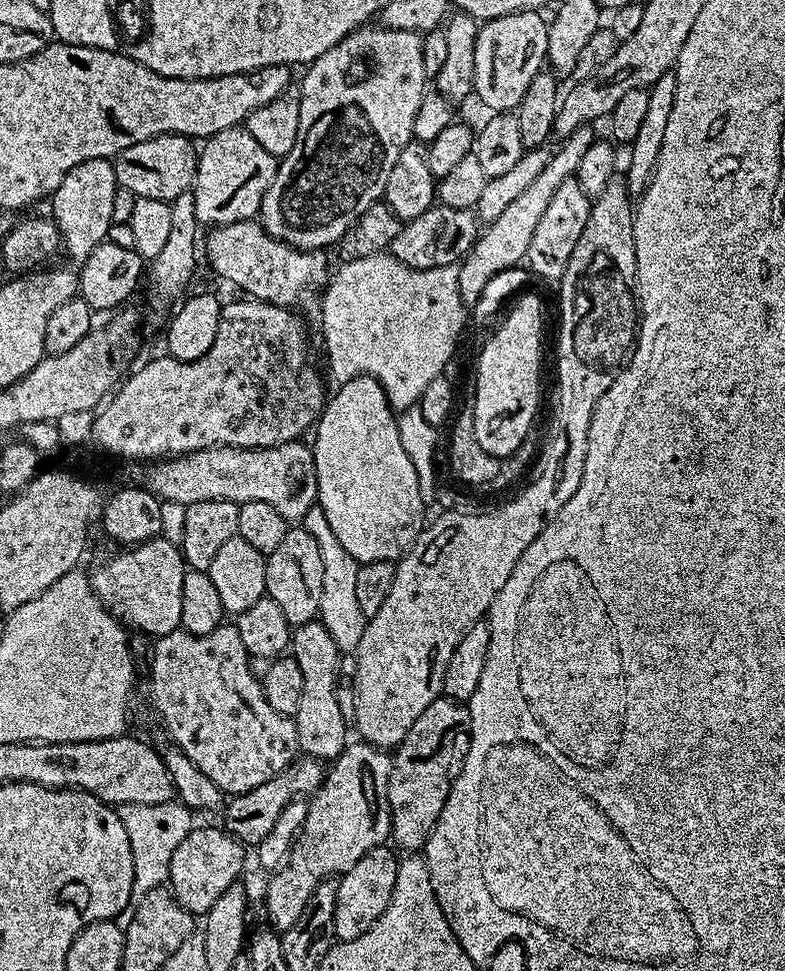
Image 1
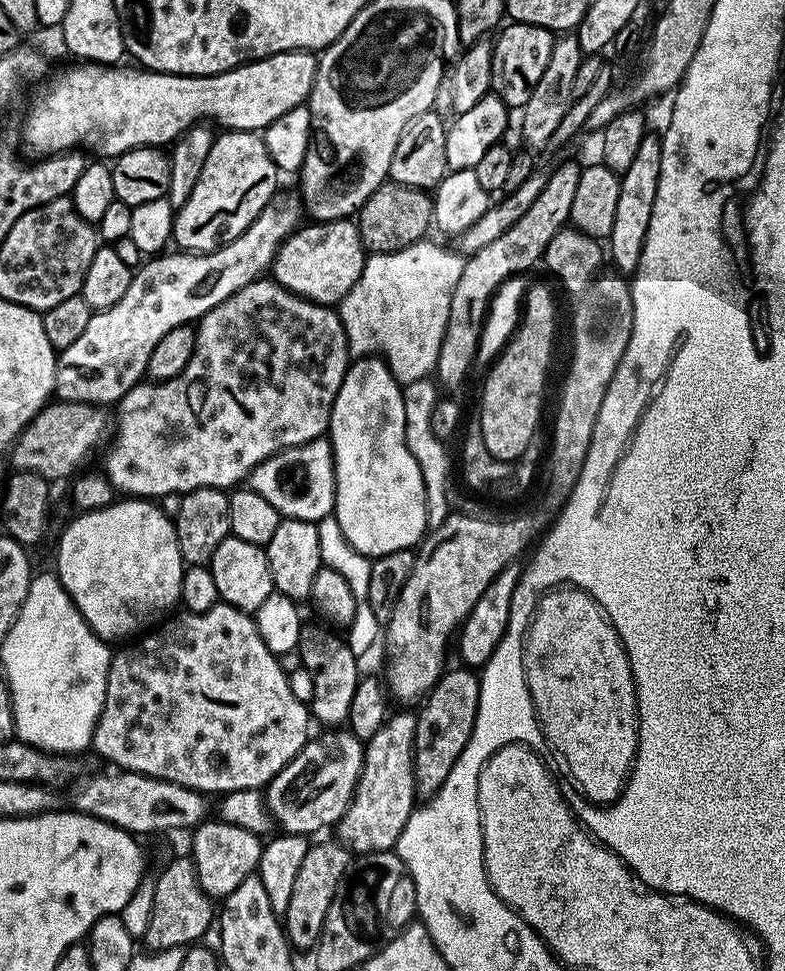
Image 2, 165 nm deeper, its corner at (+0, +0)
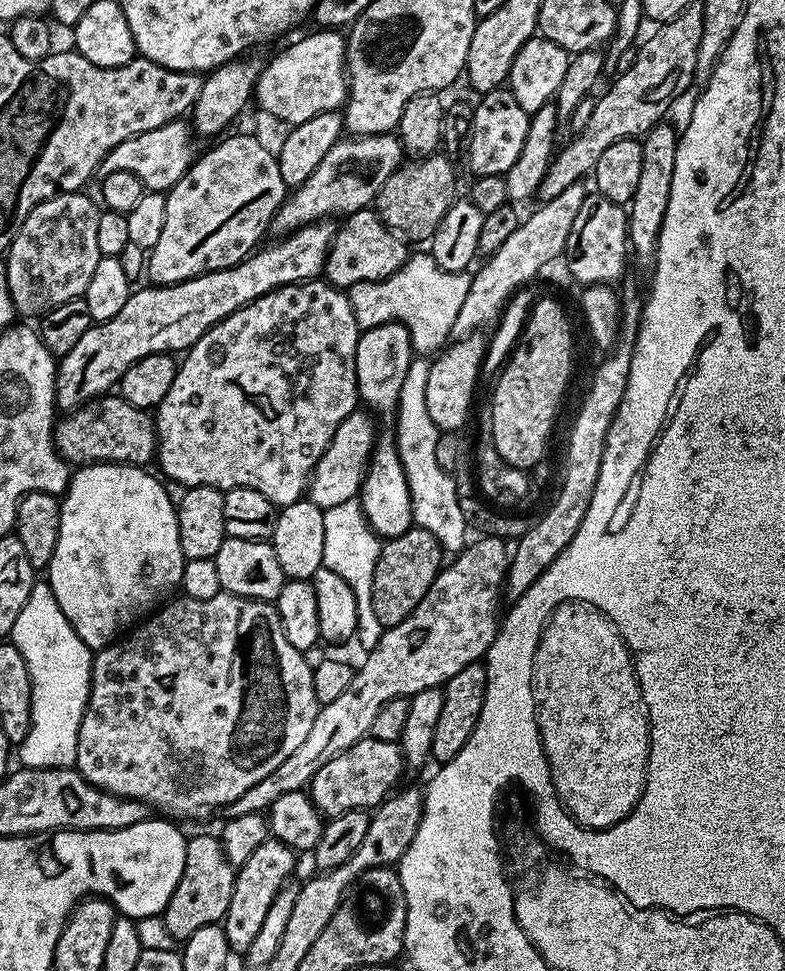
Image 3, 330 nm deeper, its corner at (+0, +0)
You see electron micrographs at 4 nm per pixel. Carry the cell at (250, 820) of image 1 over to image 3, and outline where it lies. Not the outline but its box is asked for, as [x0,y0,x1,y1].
[310,738,406,818]

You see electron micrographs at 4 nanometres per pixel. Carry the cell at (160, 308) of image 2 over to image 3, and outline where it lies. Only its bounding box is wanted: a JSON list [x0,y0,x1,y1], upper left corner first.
[271,132,405,238]

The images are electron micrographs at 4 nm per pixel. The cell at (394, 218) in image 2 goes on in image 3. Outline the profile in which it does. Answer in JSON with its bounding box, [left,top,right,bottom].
[374,154,458,241]

